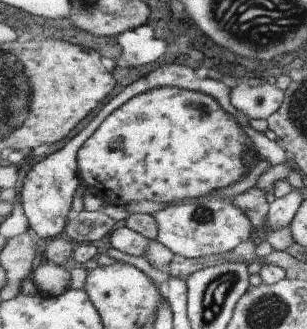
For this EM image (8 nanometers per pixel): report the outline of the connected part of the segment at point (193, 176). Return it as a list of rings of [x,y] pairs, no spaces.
[[[178,87],[155,88],[126,101],[86,140],[78,153],[79,176],[83,186],[116,207],[144,200],[178,203],[236,184],[250,172],[244,154],[252,150],[252,138],[213,96]]]

